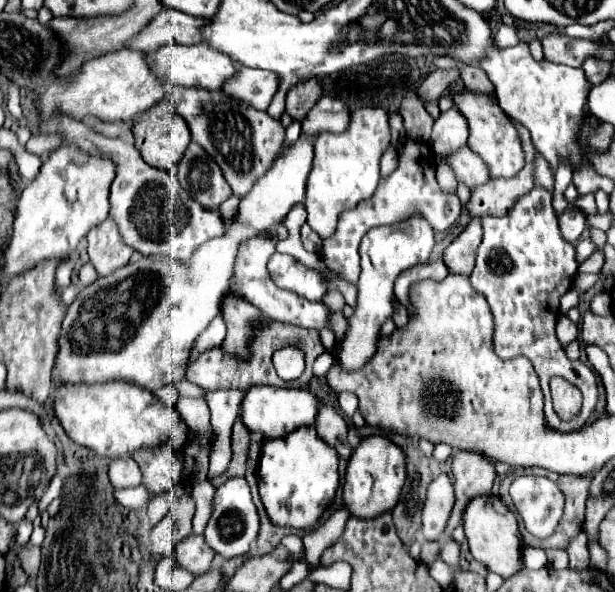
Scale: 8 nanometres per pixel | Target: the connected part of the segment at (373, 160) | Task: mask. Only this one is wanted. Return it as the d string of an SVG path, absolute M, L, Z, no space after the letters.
M358 108L350 114L350 124L342 134L334 132L320 132L314 142L314 162L310 176L306 180L306 212L308 212L308 224L310 228L320 236L332 236L338 216L344 210L354 208L360 200L370 198L374 194L374 188L380 180L380 158L384 150L390 146L390 128L388 128L388 112L382 108Z

